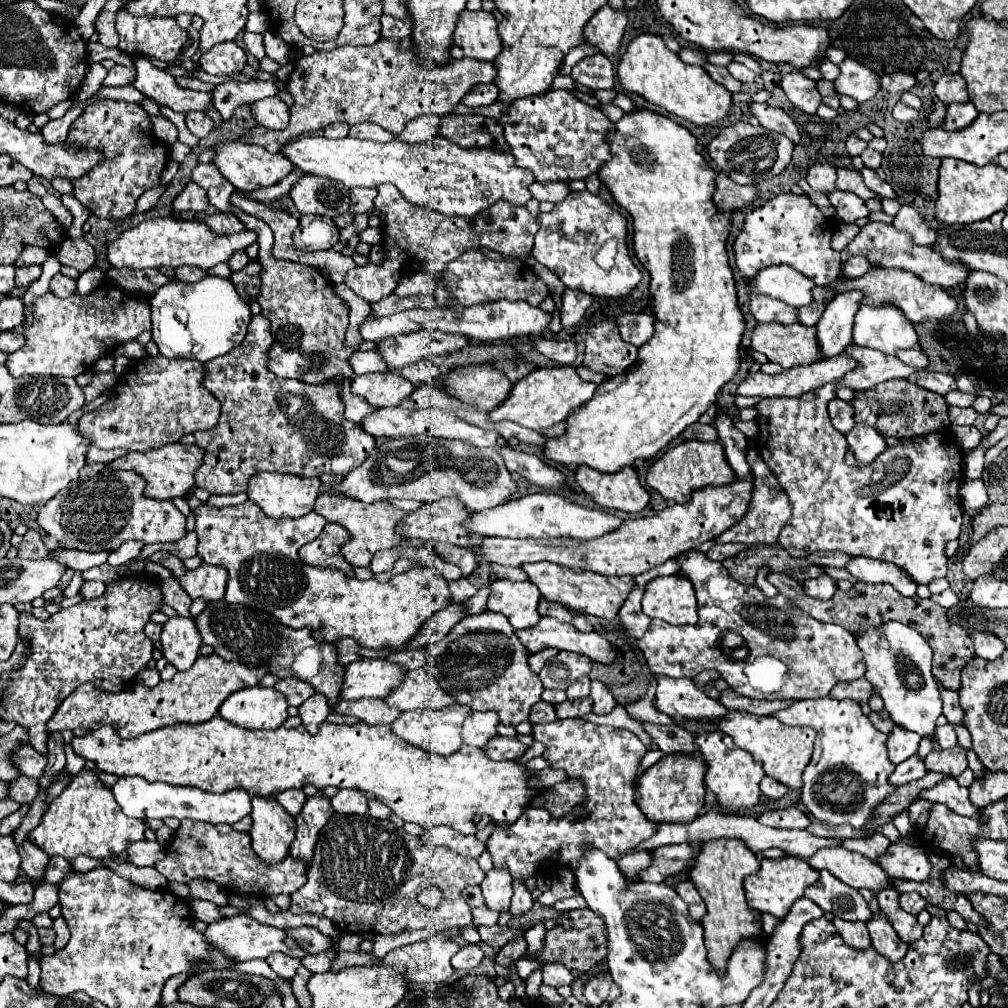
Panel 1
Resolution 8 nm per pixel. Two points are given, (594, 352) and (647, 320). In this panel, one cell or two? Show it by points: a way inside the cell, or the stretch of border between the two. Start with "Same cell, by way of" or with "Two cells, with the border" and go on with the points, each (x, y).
Two cells, with the border (615, 318), (616, 327), (619, 327), (621, 338), (625, 342), (628, 342), (629, 344), (636, 346), (638, 349)

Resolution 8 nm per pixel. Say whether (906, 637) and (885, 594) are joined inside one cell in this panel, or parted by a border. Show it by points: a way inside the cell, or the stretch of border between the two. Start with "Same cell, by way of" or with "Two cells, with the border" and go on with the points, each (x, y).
Two cells, with the border (856, 637), (862, 635), (867, 628), (882, 627), (883, 624), (890, 623), (890, 621), (897, 621), (914, 628), (931, 647), (932, 673), (939, 686)

